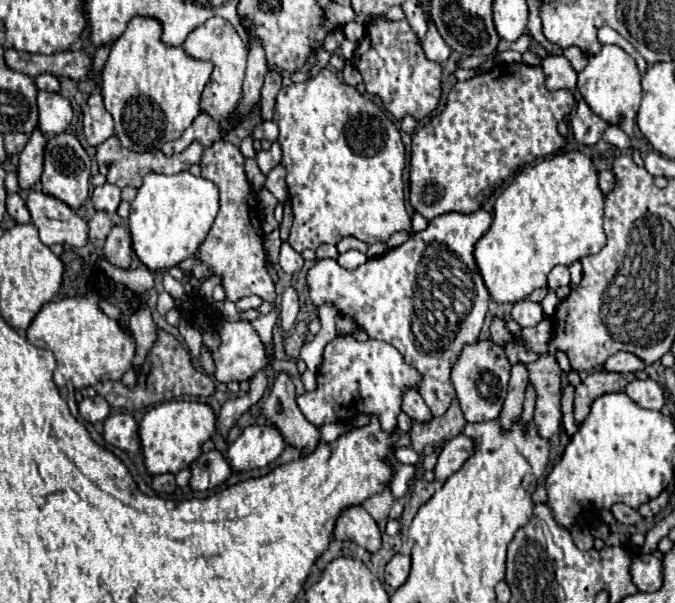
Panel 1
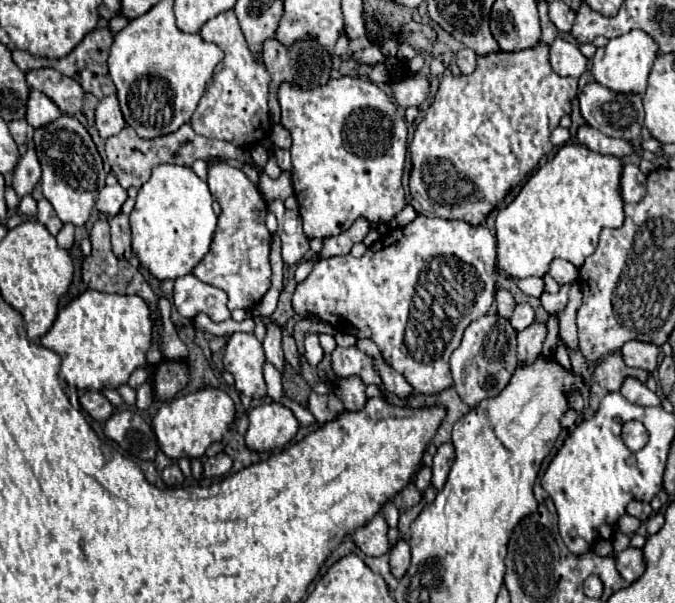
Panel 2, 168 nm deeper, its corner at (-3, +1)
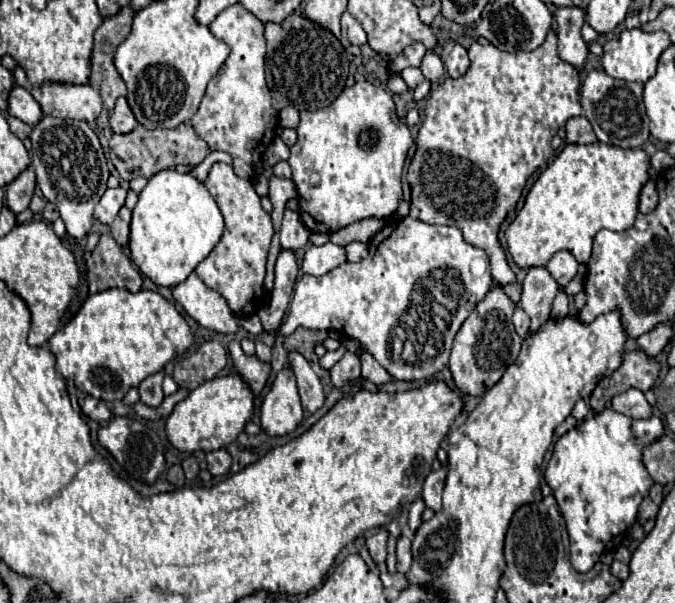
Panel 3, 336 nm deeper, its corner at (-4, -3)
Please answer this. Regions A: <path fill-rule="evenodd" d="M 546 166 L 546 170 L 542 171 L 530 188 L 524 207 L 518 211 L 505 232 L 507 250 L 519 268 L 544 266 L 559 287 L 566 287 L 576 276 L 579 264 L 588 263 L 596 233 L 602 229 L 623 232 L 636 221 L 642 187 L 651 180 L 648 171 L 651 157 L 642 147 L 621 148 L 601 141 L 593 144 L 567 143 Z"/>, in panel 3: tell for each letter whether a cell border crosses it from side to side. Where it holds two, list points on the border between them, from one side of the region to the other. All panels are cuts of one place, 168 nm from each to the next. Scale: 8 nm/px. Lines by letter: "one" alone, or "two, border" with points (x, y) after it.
A: two, border (579, 263), (567, 249), (560, 249), (547, 262), (546, 266)

